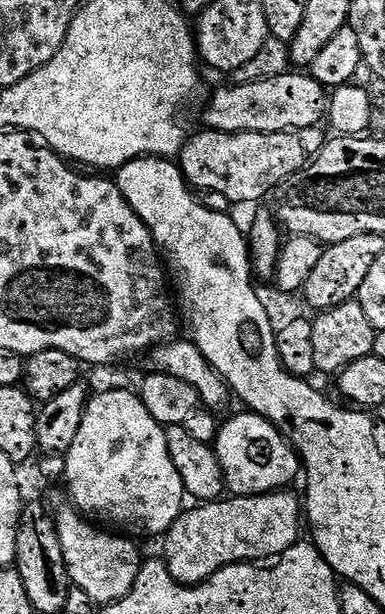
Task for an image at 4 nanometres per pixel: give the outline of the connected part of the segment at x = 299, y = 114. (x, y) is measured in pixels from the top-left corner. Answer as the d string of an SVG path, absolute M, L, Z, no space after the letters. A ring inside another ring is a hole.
M290 70L283 76L270 76L267 80L254 80L251 84L238 84L235 88L222 88L210 100L202 120L212 132L296 132L303 128L317 129L328 112L328 92L313 76L302 70Z

